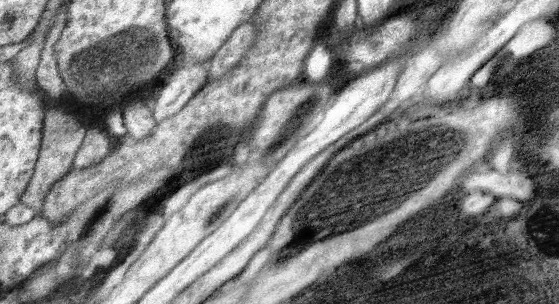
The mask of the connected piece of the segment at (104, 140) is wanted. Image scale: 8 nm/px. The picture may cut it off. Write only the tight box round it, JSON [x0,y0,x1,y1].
[74,124,116,168]

